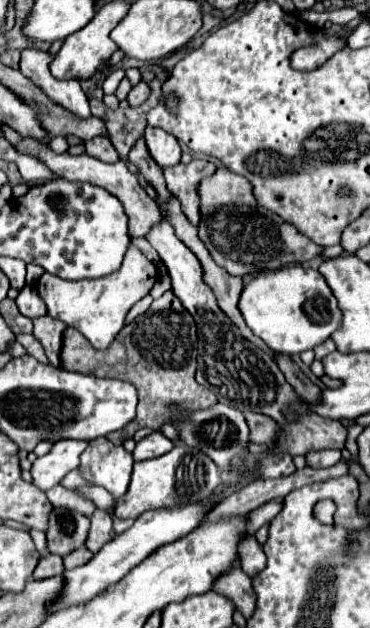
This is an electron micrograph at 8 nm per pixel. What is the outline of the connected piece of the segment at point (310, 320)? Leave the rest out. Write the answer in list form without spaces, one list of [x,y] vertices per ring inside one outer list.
[[[285,266],[281,270],[261,272],[245,284],[239,310],[253,330],[271,350],[281,354],[301,354],[323,344],[339,326],[341,310],[325,278],[307,266]]]

